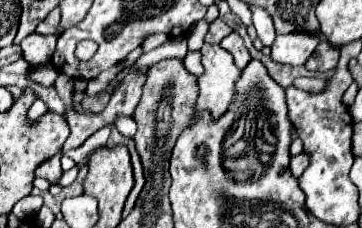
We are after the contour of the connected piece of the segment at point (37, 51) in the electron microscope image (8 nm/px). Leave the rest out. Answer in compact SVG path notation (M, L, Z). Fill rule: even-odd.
M32 32L26 36L26 40L20 42L22 56L28 64L42 64L52 58L56 48L56 34L38 34Z

